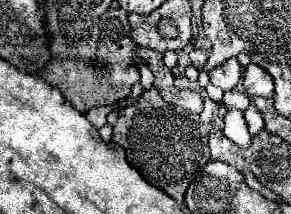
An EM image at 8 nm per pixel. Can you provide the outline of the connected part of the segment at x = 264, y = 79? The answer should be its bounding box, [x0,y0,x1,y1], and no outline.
[244,64,274,98]

